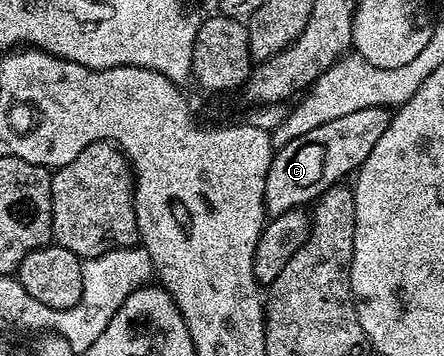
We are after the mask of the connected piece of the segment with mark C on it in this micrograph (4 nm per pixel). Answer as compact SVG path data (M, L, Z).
M383 106L362 108L341 119L321 124L277 149L266 176L265 211L275 216L296 207L307 207L332 186L343 183L347 179L344 177L359 170L366 156L374 152L374 144L378 144L391 119L392 114Z

